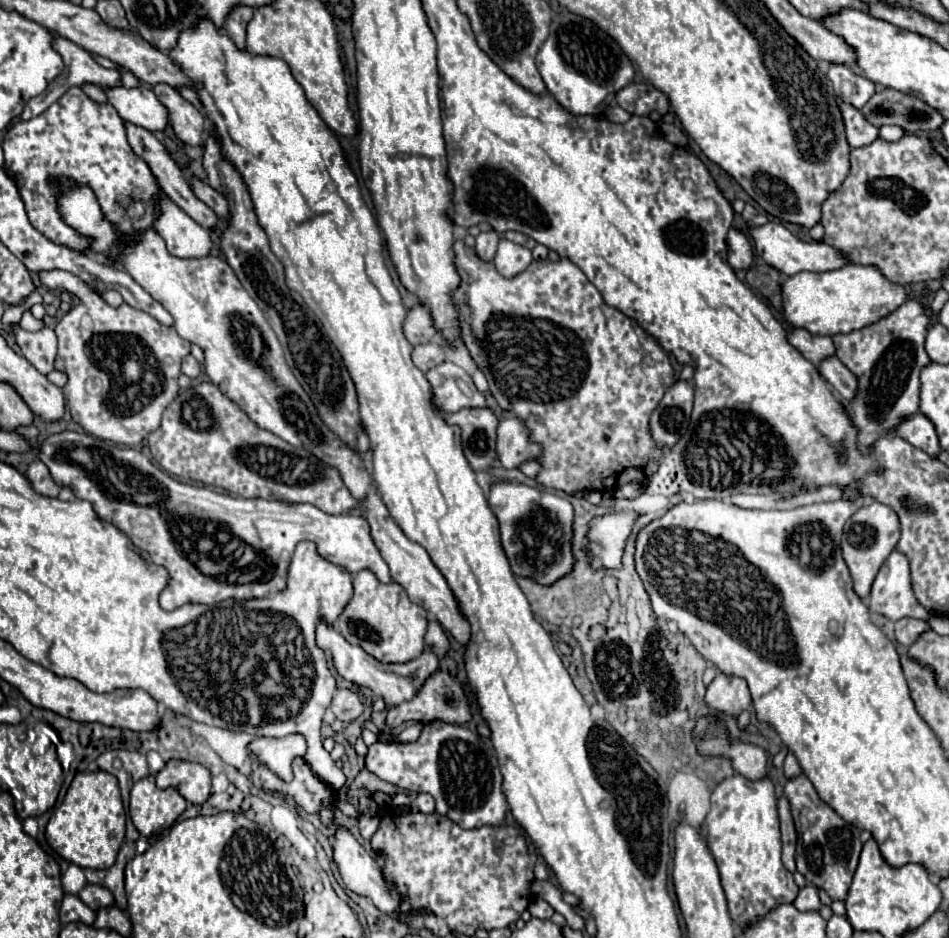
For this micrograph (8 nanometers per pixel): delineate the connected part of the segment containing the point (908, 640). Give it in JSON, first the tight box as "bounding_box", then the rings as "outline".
{"bounding_box":[894,618,930,648],"outline":[[[900,618],[900,620],[894,622],[894,636],[896,636],[896,642],[900,646],[908,648],[928,628],[930,626],[924,620],[918,620],[918,618]]]}

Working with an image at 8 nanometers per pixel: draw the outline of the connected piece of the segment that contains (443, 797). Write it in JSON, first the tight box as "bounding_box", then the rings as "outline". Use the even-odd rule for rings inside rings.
{"bounding_box":[366,722,508,828],"outline":[[[428,722],[416,742],[374,742],[366,756],[366,768],[378,778],[408,790],[426,792],[436,800],[436,812],[462,828],[500,826],[508,812],[502,794],[502,774],[494,748],[476,732],[446,722]]]}

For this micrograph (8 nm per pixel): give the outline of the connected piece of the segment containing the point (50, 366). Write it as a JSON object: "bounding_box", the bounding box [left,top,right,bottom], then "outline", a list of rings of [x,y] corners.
{"bounding_box":[12,324,56,374],"outline":[[[18,324],[12,326],[16,334],[16,342],[24,354],[24,358],[40,372],[48,374],[54,370],[56,358],[56,334],[50,328],[42,328],[38,332],[22,330]]]}

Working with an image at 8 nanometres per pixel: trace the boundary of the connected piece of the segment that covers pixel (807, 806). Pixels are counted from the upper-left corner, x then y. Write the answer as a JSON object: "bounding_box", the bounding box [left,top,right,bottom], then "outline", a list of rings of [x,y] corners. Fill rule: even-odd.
{"bounding_box":[784,774,862,900],"outline":[[[804,774],[786,782],[784,796],[790,802],[790,812],[798,834],[802,834],[802,848],[806,850],[796,852],[796,870],[810,884],[826,890],[832,900],[846,900],[848,888],[852,884],[852,874],[858,866],[858,856],[862,850],[860,830],[844,822],[826,802],[822,802],[812,782]]]}

